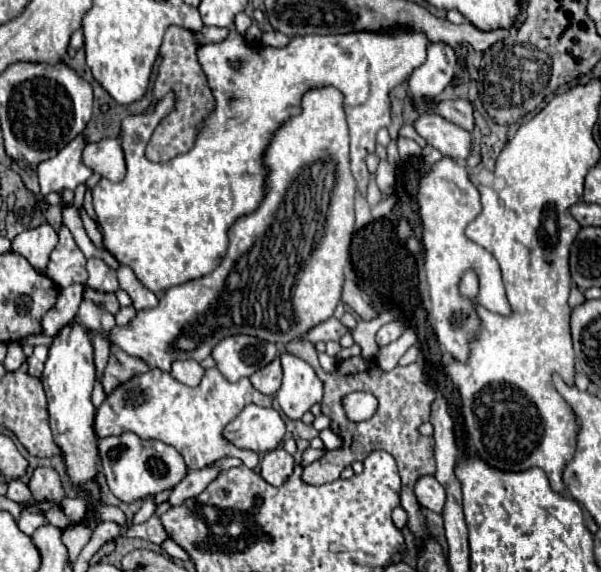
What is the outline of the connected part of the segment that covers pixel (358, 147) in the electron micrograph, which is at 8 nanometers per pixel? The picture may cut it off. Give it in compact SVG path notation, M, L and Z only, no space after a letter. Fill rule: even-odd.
M234 27L230 29L230 35L220 41L220 43L208 43L208 45L200 45L198 47L198 63L202 65L204 69L204 75L208 79L208 89L211 88L216 100L216 108L211 113L208 113L202 123L198 125L198 135L196 135L196 141L194 141L194 147L186 153L180 153L178 157L174 157L172 161L168 163L152 163L144 157L144 149L146 149L146 139L150 139L150 133L156 129L158 121L162 121L166 115L174 111L176 97L173 92L167 94L162 101L158 101L155 107L151 111L144 111L144 113L136 113L136 115L126 115L122 119L122 129L120 129L120 145L122 145L122 151L124 151L124 159L126 159L126 177L120 181L120 183L110 183L106 179L100 179L100 183L94 187L94 211L98 215L98 221L102 223L102 229L104 229L104 245L106 249L124 265L128 265L136 277L140 279L140 283L144 287L148 287L150 291L158 293L158 291L166 291L174 285L182 285L186 281L192 281L192 279L198 279L202 275L208 275L210 271L214 271L214 267L220 265L220 261L224 259L226 255L226 245L228 245L228 229L232 227L232 223L252 211L258 209L258 205L262 203L264 199L264 193L266 193L266 177L268 177L268 169L264 165L264 153L272 141L272 135L274 131L290 117L294 115L300 115L302 113L302 107L300 107L300 99L306 91L310 89L316 89L316 87L336 87L342 95L344 95L344 111L346 111L346 119L348 119L348 129L350 129L350 169L352 169L352 175L356 179L356 185L358 185L358 191L362 195L366 195L366 187L368 187L368 181L370 181L370 173L366 169L366 155L374 153L374 147L376 147L376 133L378 129L382 127L390 127L392 119L390 119L390 91L400 85L402 81L406 81L410 77L410 73L424 63L426 59L426 37L424 33L418 33L418 31L406 31L406 29L396 29L396 31L390 31L390 33L348 33L348 35L338 35L338 37L332 37L332 35L294 35L290 37L290 43L286 47L266 47L266 45L250 45ZM240 61L240 67L250 67L246 69L246 75L248 77L242 77L242 71L244 69L238 69L234 71L234 63Z

